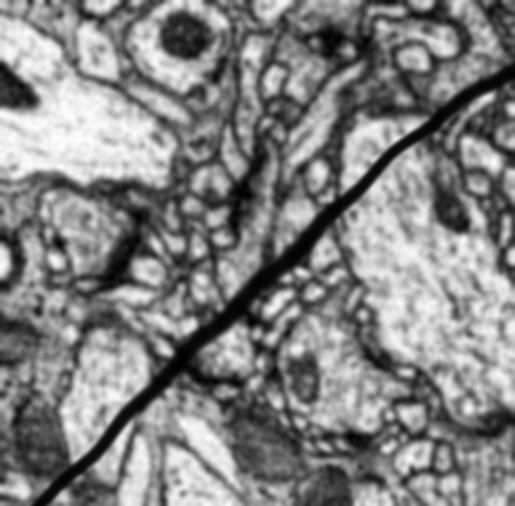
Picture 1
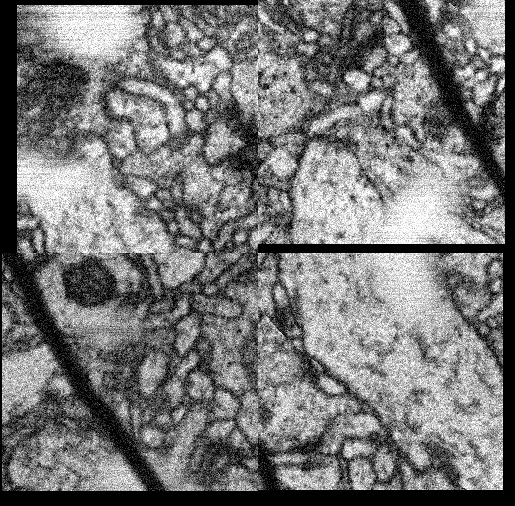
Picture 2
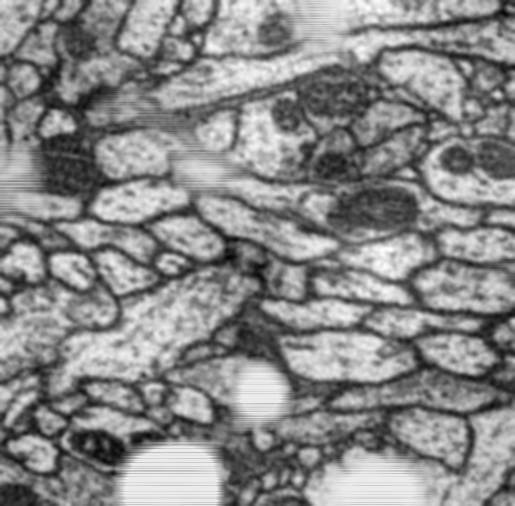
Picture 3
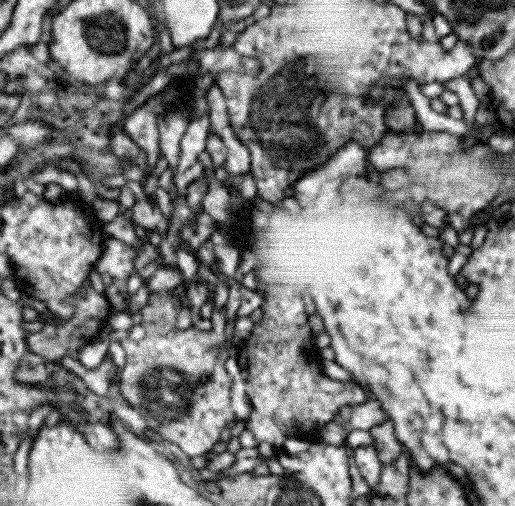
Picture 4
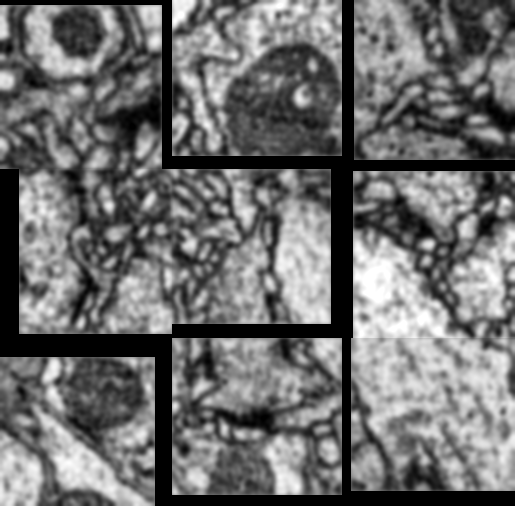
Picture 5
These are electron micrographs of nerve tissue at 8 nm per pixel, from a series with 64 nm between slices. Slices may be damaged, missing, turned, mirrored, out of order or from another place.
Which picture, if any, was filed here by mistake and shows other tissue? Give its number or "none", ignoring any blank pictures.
3

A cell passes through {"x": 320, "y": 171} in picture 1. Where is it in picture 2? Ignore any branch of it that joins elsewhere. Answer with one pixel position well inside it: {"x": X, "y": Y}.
{"x": 225, "y": 407}

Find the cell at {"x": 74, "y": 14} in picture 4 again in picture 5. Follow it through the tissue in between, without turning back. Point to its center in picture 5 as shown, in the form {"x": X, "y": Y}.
{"x": 71, "y": 35}

